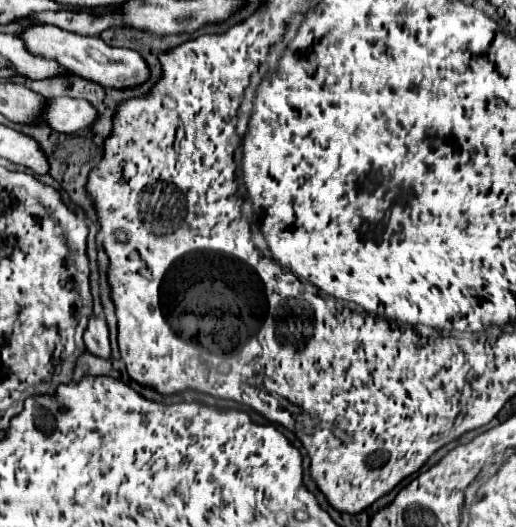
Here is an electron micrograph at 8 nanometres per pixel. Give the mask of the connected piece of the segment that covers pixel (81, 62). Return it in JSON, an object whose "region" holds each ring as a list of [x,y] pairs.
{"region":[[[30,24],[22,32],[18,32],[18,38],[24,42],[26,50],[34,56],[42,56],[46,60],[56,60],[66,70],[88,78],[98,80],[100,84],[112,86],[112,88],[128,88],[134,84],[142,84],[148,78],[148,66],[142,60],[142,56],[128,48],[112,48],[104,44],[98,36],[80,36],[66,30],[60,30],[50,24]]]}

